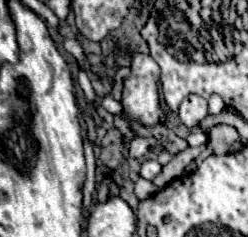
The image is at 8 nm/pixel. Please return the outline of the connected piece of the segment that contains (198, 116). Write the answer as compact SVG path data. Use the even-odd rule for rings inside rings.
M197 94L187 96L179 106L179 118L187 128L197 126L205 116L207 116L207 100Z

